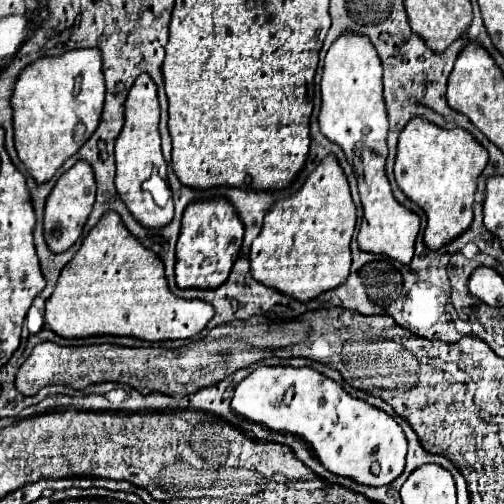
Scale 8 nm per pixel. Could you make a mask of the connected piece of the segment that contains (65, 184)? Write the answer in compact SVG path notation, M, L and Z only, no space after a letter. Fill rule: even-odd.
M79 160L71 170L67 170L51 190L45 206L45 240L49 250L53 252L65 252L69 250L77 238L83 232L85 220L93 208L95 202L95 174L91 164L85 164L85 160Z

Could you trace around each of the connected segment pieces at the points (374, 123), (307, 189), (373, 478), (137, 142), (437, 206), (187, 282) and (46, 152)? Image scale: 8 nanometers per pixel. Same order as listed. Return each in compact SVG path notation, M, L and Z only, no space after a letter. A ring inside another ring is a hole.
M343 32L329 48L321 78L321 112L319 126L323 136L337 142L351 166L355 168L359 196L363 206L363 222L357 236L357 244L365 252L385 254L401 264L409 264L413 258L415 238L421 226L417 214L401 206L391 192L385 176L387 158L387 108L381 88L381 58L367 36L355 32Z
M327 154L315 166L315 170L307 176L307 180L297 192L293 192L285 200L275 202L273 208L269 208L269 212L265 214L263 230L253 240L253 246L249 252L253 278L297 300L311 300L311 298L317 298L321 292L337 288L349 276L349 268L351 268L349 242L355 230L355 216L357 214L355 214L355 204L349 194L347 176L343 168L339 166L339 160L335 158L335 154Z
M259 366L247 378L243 378L237 384L235 396L231 400L231 408L237 414L245 416L247 420L267 426L269 430L279 430L279 432L289 432L289 434L295 434L295 436L303 436L309 442L309 446L315 450L317 460L327 470L331 470L333 474L339 474L339 476L353 478L359 484L369 484L369 486L391 484L405 468L407 438L405 438L401 426L387 412L367 404L365 400L349 396L337 382L333 382L331 378L319 374L313 368Z
M141 74L135 84L129 90L129 96L125 100L125 124L121 128L121 134L115 140L115 188L129 208L129 212L135 216L137 222L141 222L145 228L163 228L173 218L173 204L157 206L149 192L141 190L141 182L149 178L151 168L157 166L161 176L167 176L167 164L161 154L161 138L159 138L159 98L157 98L157 86L151 80L149 74Z
M415 116L401 130L395 156L395 180L405 196L427 214L427 228L423 236L427 248L437 250L469 228L473 220L477 176L485 164L487 150L463 128L445 130L437 128L437 124L427 124L421 116Z
M197 200L191 202L181 220L181 232L177 240L177 264L175 264L175 278L179 288L219 288L237 256L243 244L245 228L241 224L241 218L237 216L237 210L225 202L225 200Z
M97 48L69 50L61 56L43 56L23 68L15 80L11 108L15 150L25 164L27 172L37 182L47 182L71 158L81 144L95 132L103 110L105 80L103 80L103 56ZM77 122L85 122L87 130L81 142L73 140Z

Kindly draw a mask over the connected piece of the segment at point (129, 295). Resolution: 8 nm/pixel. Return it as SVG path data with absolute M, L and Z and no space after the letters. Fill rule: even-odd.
M105 212L101 220L85 234L73 260L61 270L57 286L45 306L47 326L63 338L87 338L99 334L133 336L143 340L175 340L199 334L213 318L213 306L205 300L185 300L171 294L163 264L155 252L149 252L123 224L117 212Z

